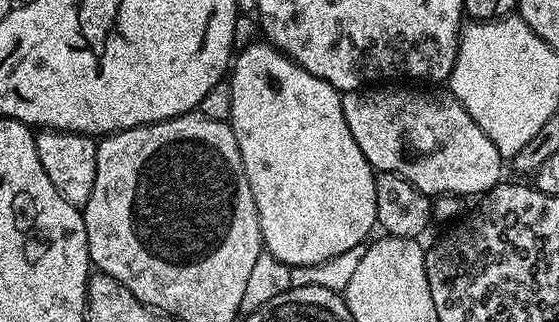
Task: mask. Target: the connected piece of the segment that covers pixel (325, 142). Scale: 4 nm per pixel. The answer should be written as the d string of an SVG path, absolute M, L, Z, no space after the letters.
M258 41L249 43L240 54L238 51L234 55L233 65L229 70L229 81L233 92L231 130L237 136L237 148L241 152L241 160L247 173L249 188L253 192L266 253L272 254L290 268L319 266L322 262L329 261L330 258L339 258L342 254L349 253L354 246L360 245L359 247L362 247L372 237L371 229L376 229L377 226L375 220L377 216L376 171L369 164L369 160L365 160L361 148L357 148L357 140L353 140L353 132L349 132L349 124L345 124L345 112L343 111L343 99L340 91L330 86L325 80L313 76L305 68L301 68L293 59L282 54L276 46L272 46L270 42Z

